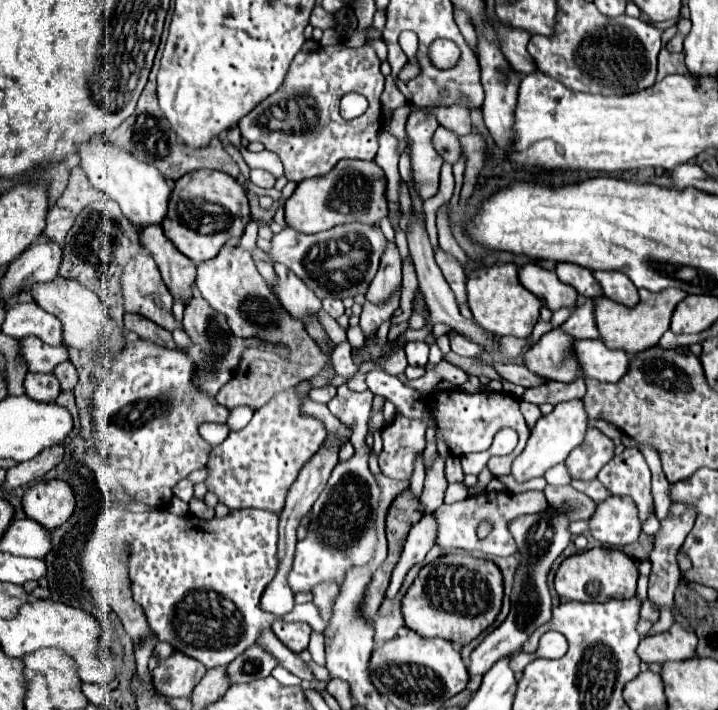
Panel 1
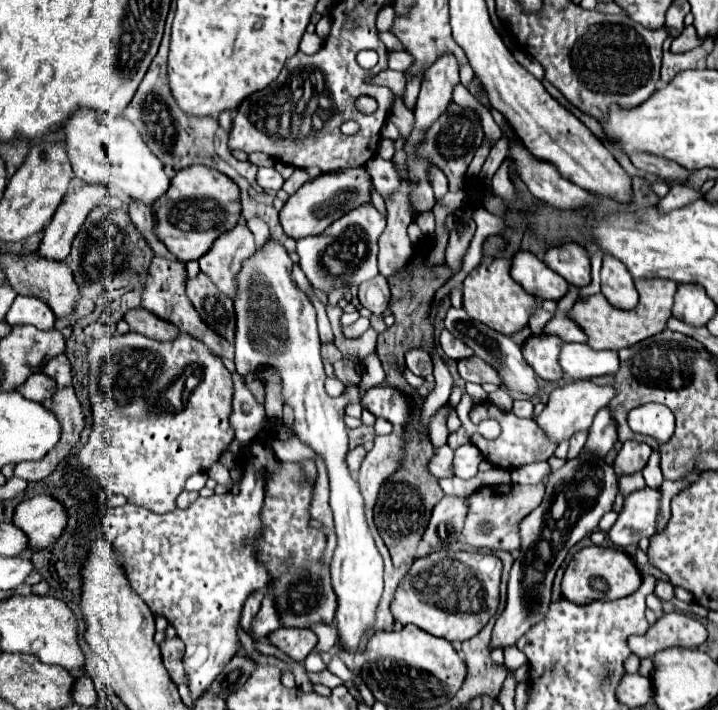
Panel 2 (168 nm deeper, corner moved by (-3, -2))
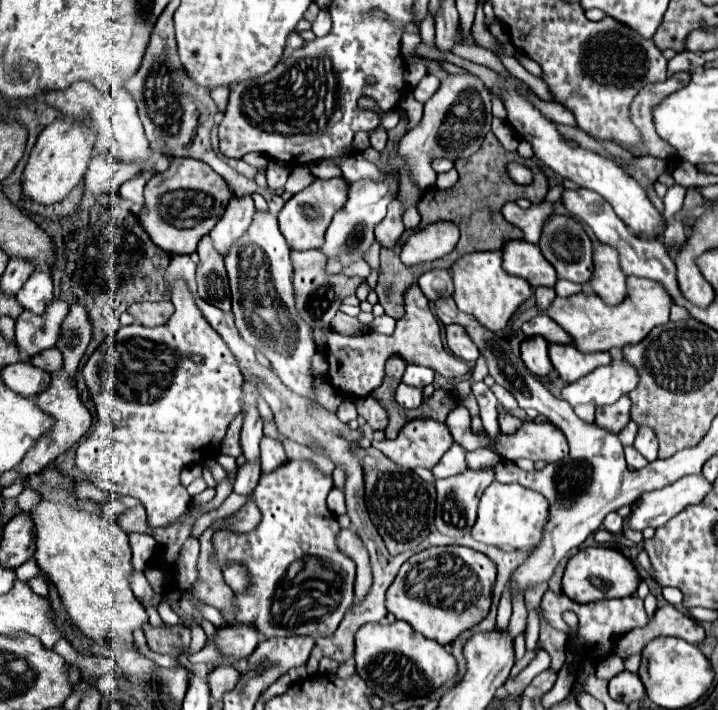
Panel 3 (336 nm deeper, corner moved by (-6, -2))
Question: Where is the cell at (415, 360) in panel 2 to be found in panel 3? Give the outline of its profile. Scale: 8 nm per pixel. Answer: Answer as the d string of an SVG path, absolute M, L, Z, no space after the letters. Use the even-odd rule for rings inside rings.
M412 364L406 368L404 378L402 378L402 382L404 382L404 384L410 384L410 386L428 386L432 380L434 380L432 368L412 366Z

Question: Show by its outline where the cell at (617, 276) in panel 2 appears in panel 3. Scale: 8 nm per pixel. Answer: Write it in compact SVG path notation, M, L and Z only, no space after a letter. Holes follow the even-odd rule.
M600 244L594 250L594 276L590 280L590 286L610 306L624 302L626 274L620 268L616 248Z

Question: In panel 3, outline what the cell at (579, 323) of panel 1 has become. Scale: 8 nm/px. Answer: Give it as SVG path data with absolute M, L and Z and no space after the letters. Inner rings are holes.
M538 314L532 320L522 324L522 332L526 336L544 336L548 342L556 342L556 344L572 344L572 336L556 326L556 322L552 322L552 318L548 318L546 314Z

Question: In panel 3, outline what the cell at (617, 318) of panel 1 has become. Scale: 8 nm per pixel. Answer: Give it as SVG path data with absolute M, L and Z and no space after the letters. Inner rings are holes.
M628 276L628 296L620 306L604 304L594 292L578 292L568 298L556 298L548 308L548 316L558 322L568 334L572 334L576 346L582 352L608 352L612 348L636 344L644 340L654 326L666 324L672 302L672 296L660 282Z

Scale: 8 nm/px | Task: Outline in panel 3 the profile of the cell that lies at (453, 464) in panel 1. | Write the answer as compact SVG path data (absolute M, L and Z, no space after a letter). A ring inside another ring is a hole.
M420 418L408 422L396 440L372 440L372 446L384 452L390 460L404 468L428 468L432 470L436 462L446 454L448 446L454 444L452 434L444 422L430 418Z

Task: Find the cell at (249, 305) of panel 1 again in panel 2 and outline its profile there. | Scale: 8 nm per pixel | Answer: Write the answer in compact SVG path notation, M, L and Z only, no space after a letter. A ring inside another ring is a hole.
M237 222L229 232L221 234L213 246L209 248L209 254L199 258L201 270L209 274L215 282L215 286L225 292L225 296L235 296L235 276L237 268L241 268L241 262L249 258L255 250L253 232L247 228L245 222Z

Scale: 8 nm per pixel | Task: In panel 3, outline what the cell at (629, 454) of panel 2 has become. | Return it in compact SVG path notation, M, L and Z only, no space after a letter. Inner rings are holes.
M640 426L638 428L638 436L634 440L634 448L642 454L642 456L656 456L658 452L658 442L656 442L656 434L652 428L648 426Z

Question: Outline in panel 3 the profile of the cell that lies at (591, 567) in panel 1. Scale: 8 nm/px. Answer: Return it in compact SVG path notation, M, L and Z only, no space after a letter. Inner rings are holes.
M590 546L586 550L580 550L574 554L568 564L566 572L562 578L562 590L568 598L574 602L586 604L586 602L596 602L602 598L624 598L632 596L640 584L640 576L634 568L634 564L618 550L608 548L608 546Z

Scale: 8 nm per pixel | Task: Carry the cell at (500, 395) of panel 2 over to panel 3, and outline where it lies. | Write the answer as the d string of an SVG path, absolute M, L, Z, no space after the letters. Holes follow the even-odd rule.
M500 412L500 414L498 414L498 422L500 422L500 430L502 430L502 432L514 432L514 430L522 424L520 418L514 418L514 416L508 414L508 412Z

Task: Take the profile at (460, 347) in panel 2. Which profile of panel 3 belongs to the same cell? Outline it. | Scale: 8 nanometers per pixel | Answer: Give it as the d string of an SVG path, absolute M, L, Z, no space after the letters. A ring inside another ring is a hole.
M456 324L446 326L446 344L454 356L458 356L466 362L476 362L480 356L476 344L468 338L468 334L462 326L456 326Z

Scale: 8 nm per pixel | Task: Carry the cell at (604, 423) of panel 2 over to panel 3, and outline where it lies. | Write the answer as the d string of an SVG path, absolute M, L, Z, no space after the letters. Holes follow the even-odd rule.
M624 396L612 406L596 408L596 424L612 434L618 434L630 422L630 398Z

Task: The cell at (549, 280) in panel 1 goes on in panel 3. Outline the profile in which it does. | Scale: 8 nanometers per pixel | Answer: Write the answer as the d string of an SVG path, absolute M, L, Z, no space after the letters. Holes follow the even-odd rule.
M510 240L502 248L502 268L512 274L520 276L530 282L530 286L548 286L554 288L558 278L556 270L552 270L552 264L542 256L540 248L530 242L522 240Z

